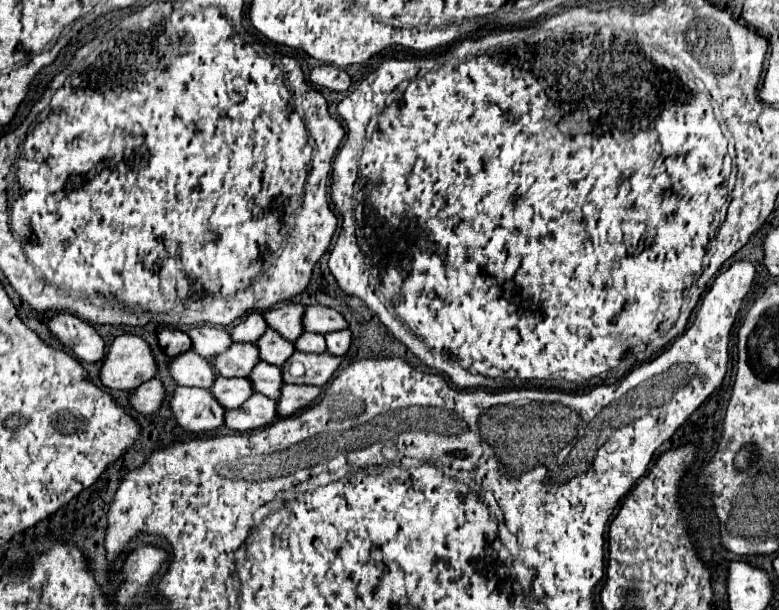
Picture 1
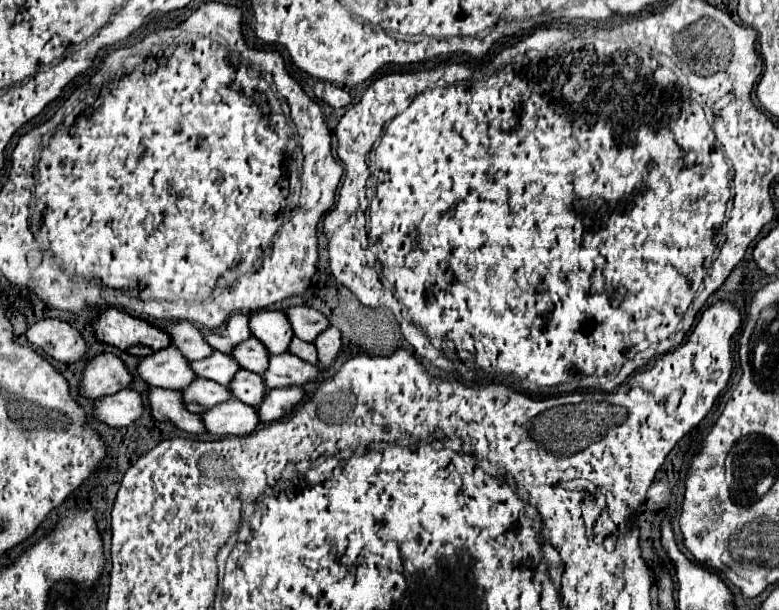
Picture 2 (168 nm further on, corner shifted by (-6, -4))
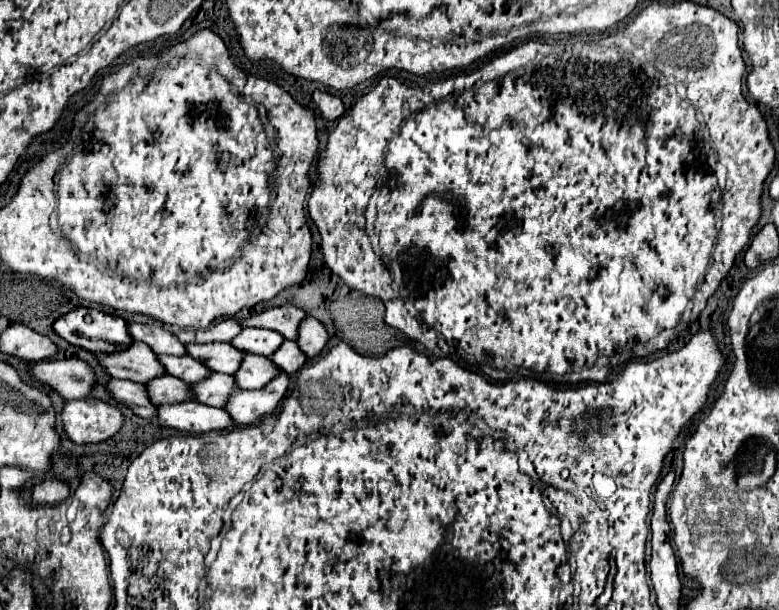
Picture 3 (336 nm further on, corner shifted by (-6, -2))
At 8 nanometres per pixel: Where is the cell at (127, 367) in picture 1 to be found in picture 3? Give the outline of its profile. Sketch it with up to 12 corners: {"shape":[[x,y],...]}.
{"shape":[[78,358],[30,366],[38,384],[66,400],[86,398],[92,368]]}

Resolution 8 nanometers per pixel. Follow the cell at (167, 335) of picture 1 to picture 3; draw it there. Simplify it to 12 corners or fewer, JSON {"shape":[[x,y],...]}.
{"shape":[[92,308],[60,316],[52,330],[90,352],[132,344],[122,318]]}

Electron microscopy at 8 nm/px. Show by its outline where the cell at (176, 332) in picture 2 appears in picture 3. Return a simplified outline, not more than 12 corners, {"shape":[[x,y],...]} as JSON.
{"shape":[[128,324],[130,338],[154,354],[184,356],[184,346],[162,326]]}

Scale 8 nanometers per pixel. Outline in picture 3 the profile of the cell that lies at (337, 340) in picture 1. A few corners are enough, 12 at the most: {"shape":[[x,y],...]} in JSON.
{"shape":[[306,316],[296,344],[306,358],[318,356],[328,342],[326,328]]}

